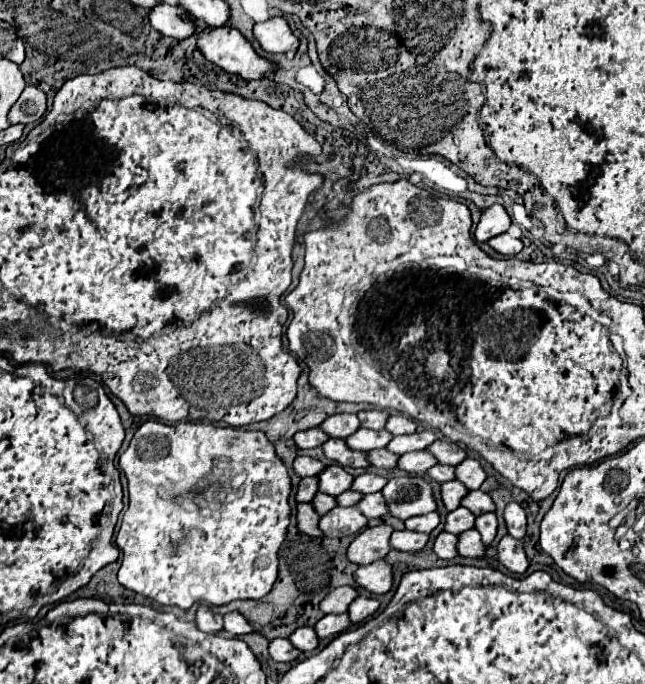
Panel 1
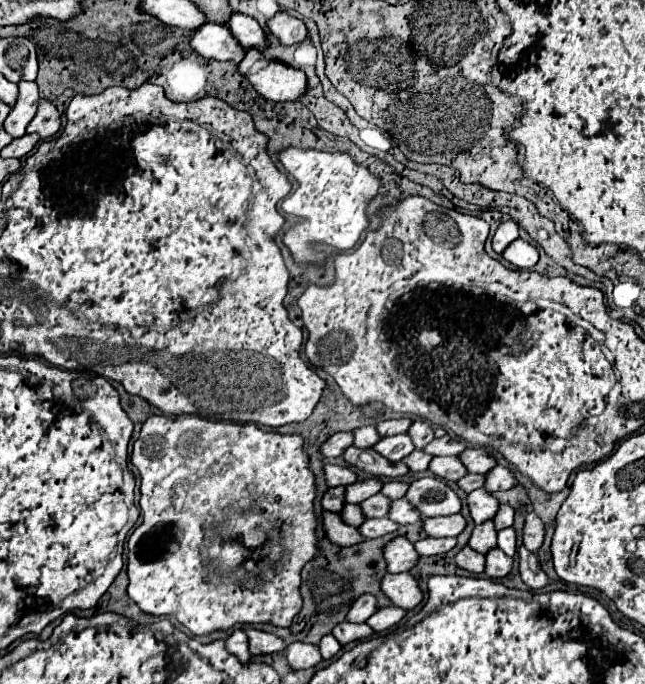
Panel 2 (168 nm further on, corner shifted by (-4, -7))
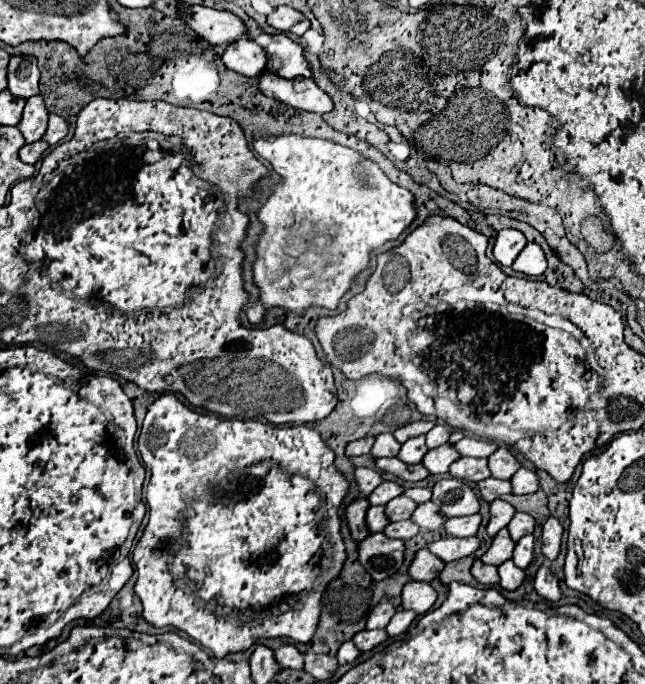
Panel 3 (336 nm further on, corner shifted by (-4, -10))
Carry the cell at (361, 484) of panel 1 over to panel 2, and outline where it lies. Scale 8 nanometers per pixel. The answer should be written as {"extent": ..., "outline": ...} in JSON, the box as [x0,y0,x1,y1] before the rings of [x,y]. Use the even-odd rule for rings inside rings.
{"extent":[382,481,408,499],"outline":[[[390,481],[390,483],[384,483],[382,487],[382,495],[390,497],[390,499],[402,499],[406,495],[406,489],[408,489],[408,483],[400,483],[400,481]]]}

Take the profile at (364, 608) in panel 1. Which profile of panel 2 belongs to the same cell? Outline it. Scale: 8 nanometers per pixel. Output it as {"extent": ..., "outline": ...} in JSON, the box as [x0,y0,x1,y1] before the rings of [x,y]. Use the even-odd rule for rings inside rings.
{"extent":[366,605,408,633],"outline":[[[390,605],[390,607],[378,609],[366,623],[368,623],[374,631],[382,633],[382,631],[388,631],[388,629],[392,629],[394,625],[398,625],[398,623],[406,617],[406,613],[408,613],[406,609],[400,609],[400,607]]]}

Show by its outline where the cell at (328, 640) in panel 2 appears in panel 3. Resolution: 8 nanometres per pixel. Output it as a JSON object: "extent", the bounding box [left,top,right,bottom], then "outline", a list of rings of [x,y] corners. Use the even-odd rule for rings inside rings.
{"extent":[336,642,360,664],"outline":[[[342,642],[336,652],[336,658],[338,658],[338,664],[348,664],[348,662],[356,660],[358,654],[360,654],[360,650],[352,642]]]}

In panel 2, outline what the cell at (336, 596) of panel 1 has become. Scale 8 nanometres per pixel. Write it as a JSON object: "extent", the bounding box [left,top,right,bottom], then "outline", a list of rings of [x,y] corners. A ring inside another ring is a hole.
{"extent":[348,595,378,623],"outline":[[[362,595],[360,599],[356,599],[348,611],[348,621],[352,623],[364,623],[370,619],[370,615],[378,609],[376,605],[376,597],[374,595]]]}

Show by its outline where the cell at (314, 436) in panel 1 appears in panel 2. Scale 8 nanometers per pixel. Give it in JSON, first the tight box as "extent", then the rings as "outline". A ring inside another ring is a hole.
{"extent":[322,433,354,457],"outline":[[[334,433],[324,445],[322,455],[324,457],[340,457],[354,441],[354,433]]]}

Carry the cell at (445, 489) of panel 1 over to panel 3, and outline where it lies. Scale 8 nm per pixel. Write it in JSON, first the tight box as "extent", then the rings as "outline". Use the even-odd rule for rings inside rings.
{"extent":[486,498,514,536],"outline":[[[496,498],[494,502],[490,502],[490,520],[486,526],[488,536],[494,536],[500,528],[504,528],[508,524],[508,520],[514,516],[514,506],[510,506],[508,502]]]}

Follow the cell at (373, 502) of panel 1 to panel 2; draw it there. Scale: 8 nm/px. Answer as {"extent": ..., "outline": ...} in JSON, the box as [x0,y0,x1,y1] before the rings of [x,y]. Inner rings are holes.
{"extent":[388,499,422,525],"outline":[[[398,499],[392,503],[392,509],[388,513],[388,517],[392,521],[398,521],[400,525],[410,525],[410,523],[422,523],[422,515],[414,509],[414,505],[410,505],[406,499]]]}

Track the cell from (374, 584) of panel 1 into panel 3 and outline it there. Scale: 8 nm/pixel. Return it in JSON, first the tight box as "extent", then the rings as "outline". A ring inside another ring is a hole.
{"extent":[402,582,436,614],"outline":[[[406,582],[402,588],[402,606],[416,614],[426,614],[436,602],[436,592],[428,582]]]}

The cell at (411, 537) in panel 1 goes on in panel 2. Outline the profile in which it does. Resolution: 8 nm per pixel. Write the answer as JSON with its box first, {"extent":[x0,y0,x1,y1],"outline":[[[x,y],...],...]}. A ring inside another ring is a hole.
{"extent":[414,537,456,557],"outline":[[[426,537],[426,539],[420,539],[414,543],[416,551],[424,557],[428,555],[440,555],[440,553],[446,553],[450,549],[456,547],[456,537],[448,537],[448,539],[434,539],[434,537]]]}

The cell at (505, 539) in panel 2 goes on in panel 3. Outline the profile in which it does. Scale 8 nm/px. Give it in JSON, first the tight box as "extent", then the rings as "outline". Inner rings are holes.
{"extent":[512,534,534,568],"outline":[[[526,534],[514,546],[514,552],[512,552],[514,564],[518,568],[526,568],[530,564],[530,560],[532,560],[532,552],[534,552],[534,538],[530,534]]]}

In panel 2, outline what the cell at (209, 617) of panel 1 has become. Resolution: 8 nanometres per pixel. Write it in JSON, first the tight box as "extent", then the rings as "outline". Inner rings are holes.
{"extent":[226,629,252,663],"outline":[[[234,629],[230,633],[230,637],[226,639],[226,647],[228,647],[230,653],[234,653],[240,659],[240,663],[250,663],[252,661],[248,641],[246,641],[246,633],[242,629]]]}

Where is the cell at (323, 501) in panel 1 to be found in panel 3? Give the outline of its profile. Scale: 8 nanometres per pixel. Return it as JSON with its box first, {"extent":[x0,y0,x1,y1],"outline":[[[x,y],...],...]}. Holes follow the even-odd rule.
{"extent":[366,506,388,532],"outline":[[[370,506],[366,512],[366,524],[370,532],[382,532],[382,526],[388,524],[382,506]]]}

